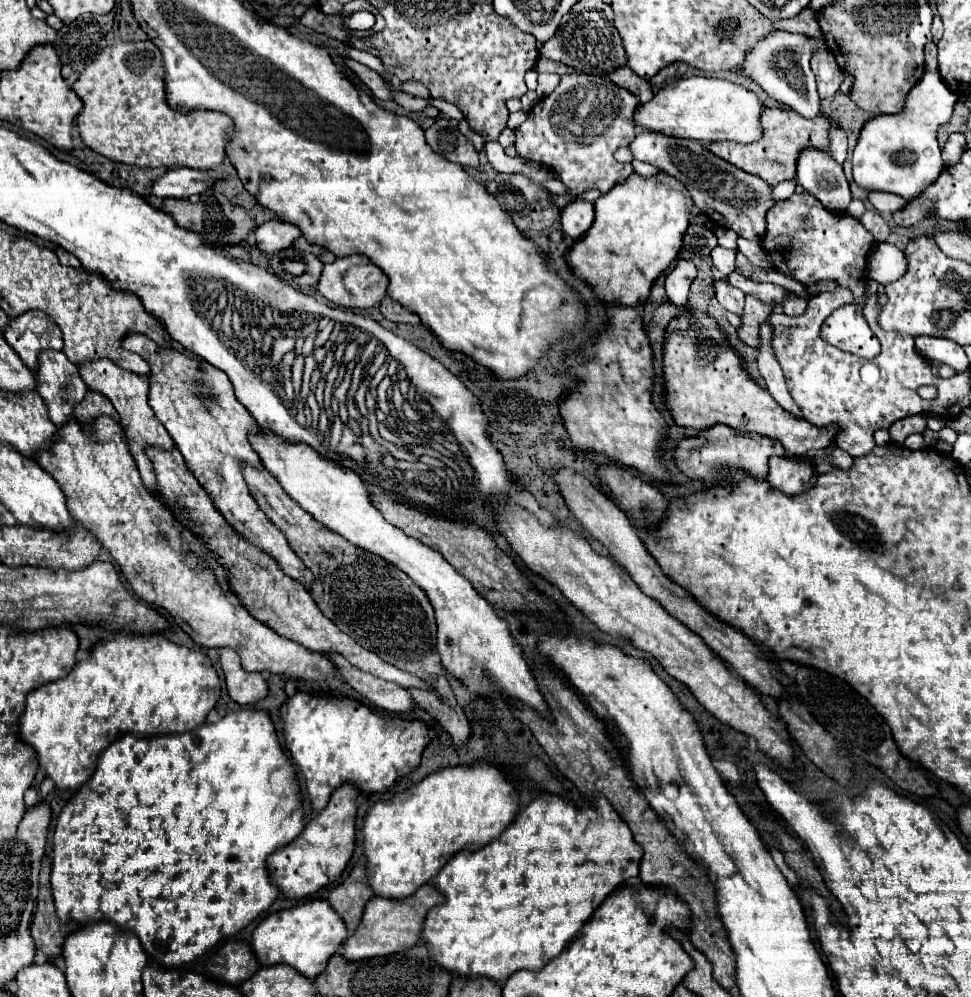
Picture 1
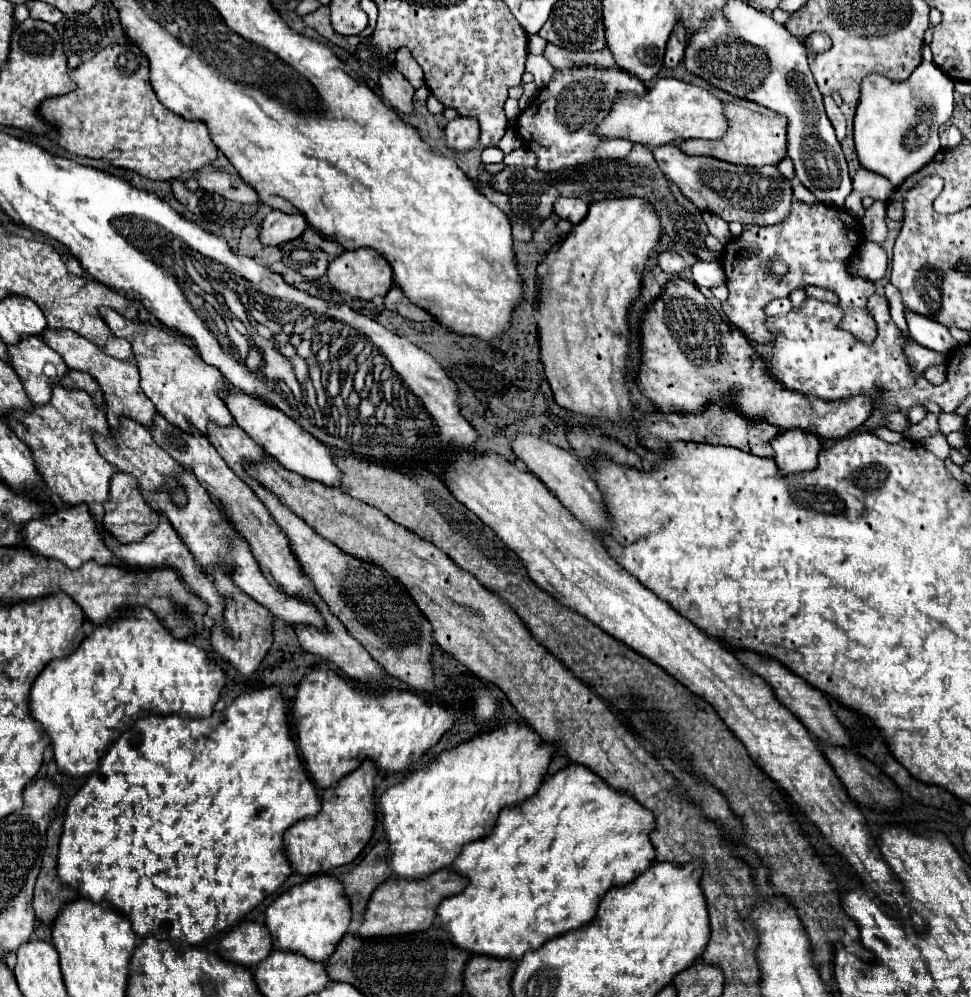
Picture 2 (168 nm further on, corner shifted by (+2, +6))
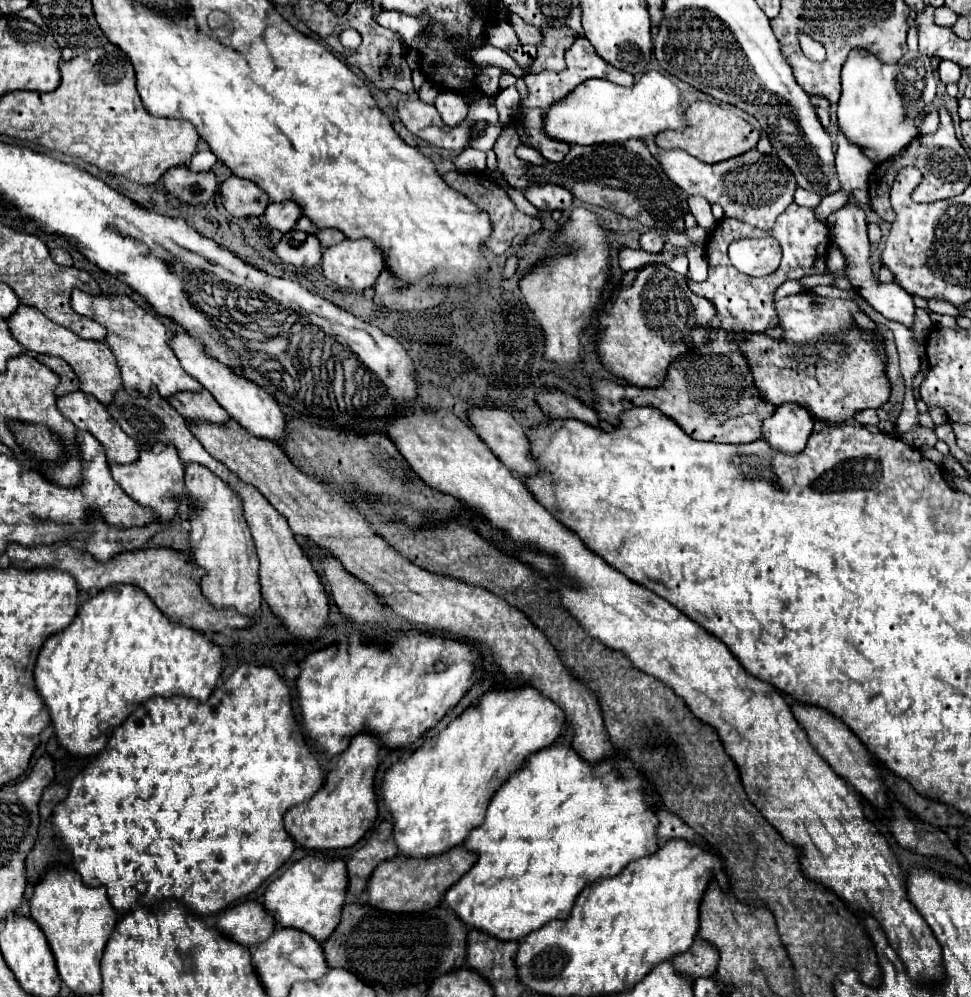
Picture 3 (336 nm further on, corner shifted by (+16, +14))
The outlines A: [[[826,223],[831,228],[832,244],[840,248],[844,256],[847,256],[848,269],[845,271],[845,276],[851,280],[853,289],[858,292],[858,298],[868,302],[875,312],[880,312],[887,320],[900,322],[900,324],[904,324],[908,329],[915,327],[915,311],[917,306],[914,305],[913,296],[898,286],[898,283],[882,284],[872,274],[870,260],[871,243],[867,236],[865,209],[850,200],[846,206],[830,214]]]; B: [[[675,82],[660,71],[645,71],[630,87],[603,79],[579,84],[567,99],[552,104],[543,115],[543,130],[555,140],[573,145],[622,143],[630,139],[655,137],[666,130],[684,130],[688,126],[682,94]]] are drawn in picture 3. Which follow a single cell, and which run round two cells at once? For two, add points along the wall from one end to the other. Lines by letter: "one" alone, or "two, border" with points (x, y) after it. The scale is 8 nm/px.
A: one
B: one

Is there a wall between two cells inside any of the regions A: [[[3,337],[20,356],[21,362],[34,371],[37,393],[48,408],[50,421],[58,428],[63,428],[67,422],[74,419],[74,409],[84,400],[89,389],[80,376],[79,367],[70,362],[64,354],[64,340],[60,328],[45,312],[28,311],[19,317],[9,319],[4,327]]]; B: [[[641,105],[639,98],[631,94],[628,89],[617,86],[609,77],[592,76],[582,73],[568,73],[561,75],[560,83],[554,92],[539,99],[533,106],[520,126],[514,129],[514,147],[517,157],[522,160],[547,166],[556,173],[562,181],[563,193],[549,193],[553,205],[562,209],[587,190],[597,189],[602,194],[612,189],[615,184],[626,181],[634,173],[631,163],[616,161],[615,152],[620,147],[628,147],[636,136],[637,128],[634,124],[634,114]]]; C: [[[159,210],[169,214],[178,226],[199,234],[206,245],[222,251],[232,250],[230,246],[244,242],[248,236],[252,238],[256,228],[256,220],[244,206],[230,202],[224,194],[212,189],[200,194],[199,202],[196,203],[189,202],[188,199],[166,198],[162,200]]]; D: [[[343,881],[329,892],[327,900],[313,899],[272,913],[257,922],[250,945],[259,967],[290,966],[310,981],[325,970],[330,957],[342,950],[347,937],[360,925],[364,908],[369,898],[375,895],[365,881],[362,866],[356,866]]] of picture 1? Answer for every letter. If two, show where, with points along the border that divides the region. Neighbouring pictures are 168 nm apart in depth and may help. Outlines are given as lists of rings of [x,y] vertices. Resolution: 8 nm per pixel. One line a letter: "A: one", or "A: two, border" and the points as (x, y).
A: two, border (62, 351), (46, 349), (38, 358), (36, 373)
B: one
C: one
D: two, border (327, 900), (339, 917), (349, 934)

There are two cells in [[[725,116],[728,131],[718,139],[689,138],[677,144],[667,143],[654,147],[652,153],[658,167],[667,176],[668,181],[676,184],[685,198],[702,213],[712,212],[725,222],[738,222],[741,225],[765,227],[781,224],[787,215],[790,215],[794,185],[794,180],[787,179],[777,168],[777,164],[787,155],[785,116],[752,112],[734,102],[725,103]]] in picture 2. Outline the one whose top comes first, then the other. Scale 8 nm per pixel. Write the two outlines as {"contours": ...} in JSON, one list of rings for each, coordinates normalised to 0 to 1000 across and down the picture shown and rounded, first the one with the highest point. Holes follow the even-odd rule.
{"contours":[[[[747,103],[747,116],[750,131],[746,136],[735,140],[714,139],[701,140],[697,148],[709,156],[730,156],[751,164],[784,168],[800,165],[811,155],[811,120],[802,114],[784,114],[770,108]]],[[[687,143],[671,149],[671,153],[678,168],[681,169],[688,182],[693,183],[698,191],[709,199],[720,212],[733,213],[745,219],[747,223],[760,223],[763,226],[775,226],[782,228],[801,226],[814,216],[817,204],[818,181],[811,180],[801,171],[800,165],[784,168],[751,164],[732,158],[730,156],[709,156],[697,148],[695,143]]]]}

